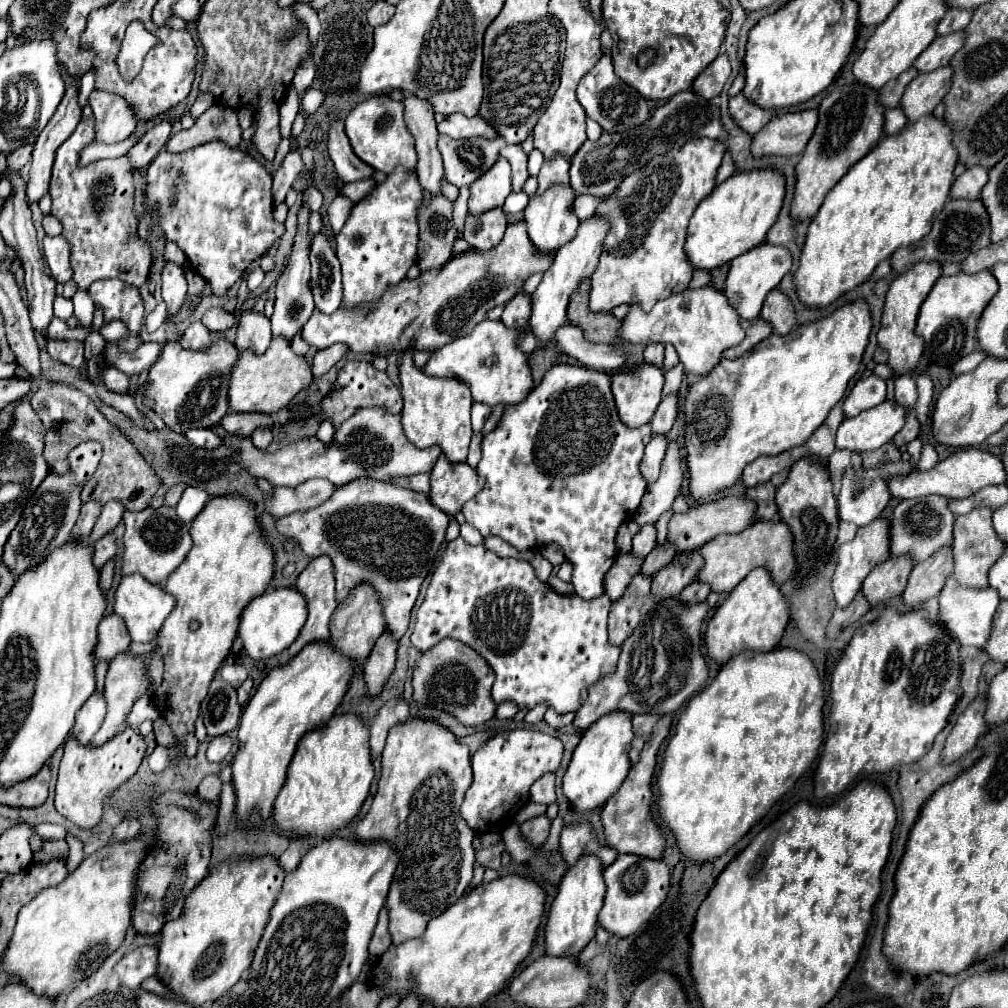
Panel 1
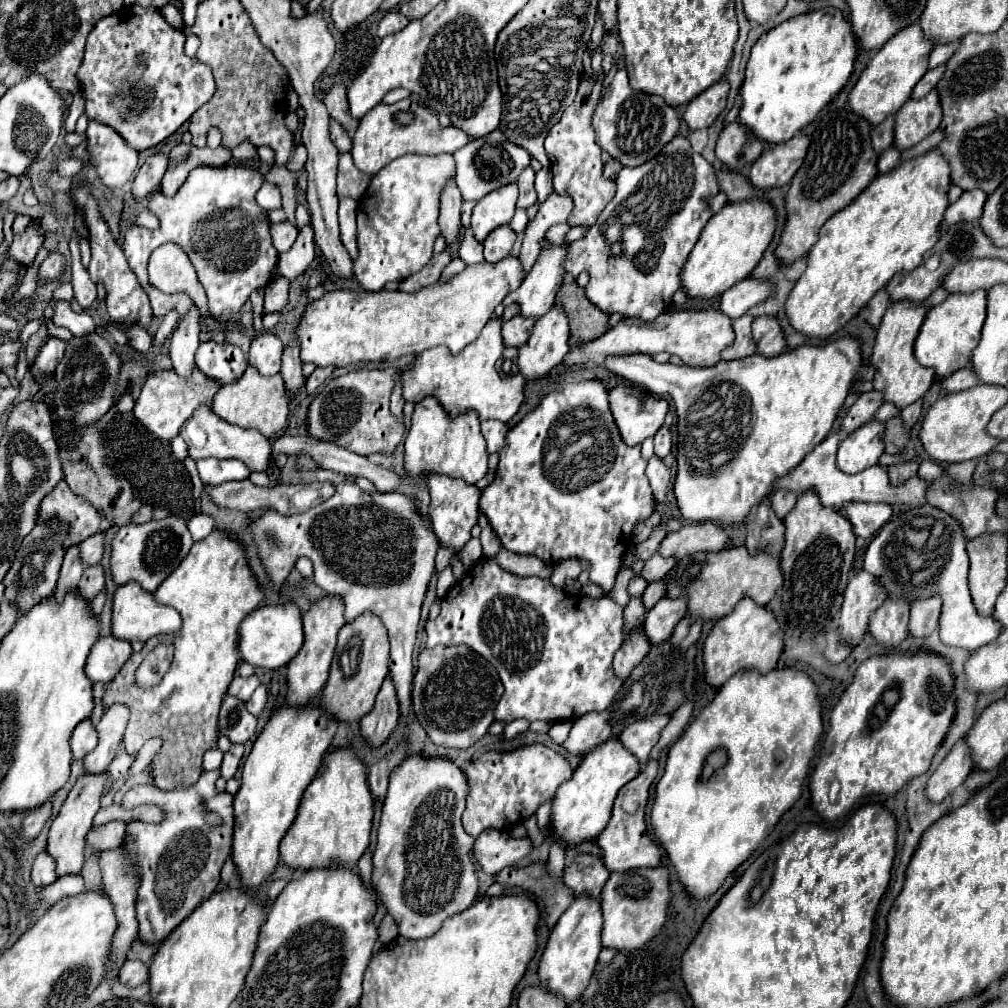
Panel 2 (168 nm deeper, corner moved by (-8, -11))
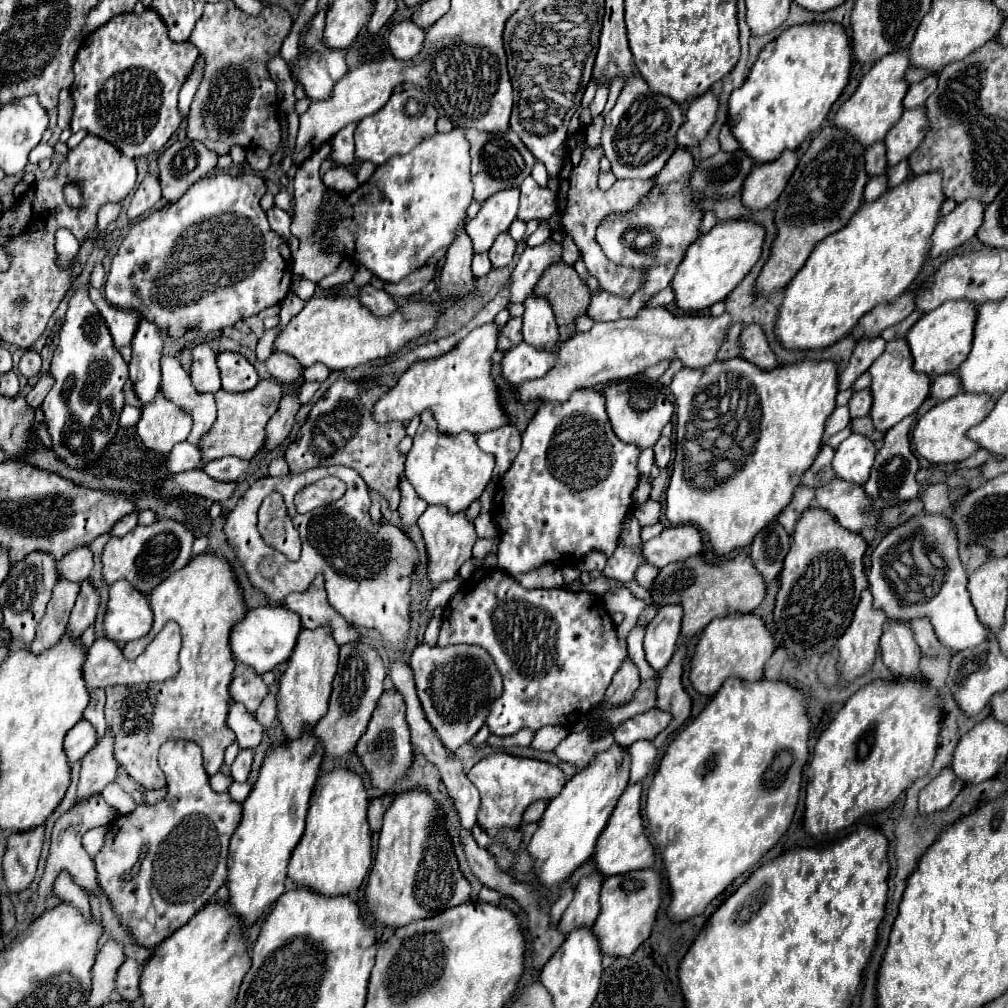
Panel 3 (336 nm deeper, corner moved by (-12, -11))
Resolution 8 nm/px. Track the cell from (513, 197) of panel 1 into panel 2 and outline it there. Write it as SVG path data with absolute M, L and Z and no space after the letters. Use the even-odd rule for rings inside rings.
M517 209L509 225L511 225L511 229L513 229L515 233L521 233L521 231L525 231L527 223L529 223L529 219L527 219L527 213L525 213L523 209Z

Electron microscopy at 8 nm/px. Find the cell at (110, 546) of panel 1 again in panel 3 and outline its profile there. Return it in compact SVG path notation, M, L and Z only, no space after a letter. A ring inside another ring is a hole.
M85 579L85 581L81 581L81 591L79 591L77 603L71 611L67 631L73 637L81 637L83 631L95 621L97 609L99 609L99 591L91 585L89 579Z

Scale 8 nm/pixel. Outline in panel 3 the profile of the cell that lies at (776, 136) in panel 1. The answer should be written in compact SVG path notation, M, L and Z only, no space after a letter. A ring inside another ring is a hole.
M783 151L783 155L775 159L775 163L763 163L763 167L759 167L757 163L743 183L741 199L745 207L763 209L771 205L783 193L787 181L797 167L797 161L797 151Z

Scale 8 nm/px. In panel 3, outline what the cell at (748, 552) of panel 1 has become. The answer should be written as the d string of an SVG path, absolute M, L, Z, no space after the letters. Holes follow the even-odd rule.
M739 553L733 559L727 559L717 565L709 565L701 555L689 557L685 561L667 565L659 571L657 579L651 585L651 599L655 605L679 603L685 611L683 629L685 637L703 631L715 617L725 617L729 613L751 613L767 595L767 585L763 577L755 571L751 557Z

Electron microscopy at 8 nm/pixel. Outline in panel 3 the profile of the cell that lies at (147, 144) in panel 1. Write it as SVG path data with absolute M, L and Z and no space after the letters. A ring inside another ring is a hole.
M147 173L147 175L143 177L143 181L139 183L137 191L133 193L133 199L131 199L131 203L129 203L129 209L127 209L129 221L135 221L139 215L151 211L159 201L161 201L159 177L153 175L153 173Z

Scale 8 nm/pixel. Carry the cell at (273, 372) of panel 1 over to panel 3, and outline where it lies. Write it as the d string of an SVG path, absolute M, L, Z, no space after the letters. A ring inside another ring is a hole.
M261 379L255 389L243 391L243 393L227 393L219 391L215 395L217 401L217 421L209 431L209 437L203 437L199 449L201 449L201 465L225 455L235 455L241 459L251 459L261 445L265 443L265 427L271 419L271 415L279 407L279 399L283 395L283 385L277 379Z

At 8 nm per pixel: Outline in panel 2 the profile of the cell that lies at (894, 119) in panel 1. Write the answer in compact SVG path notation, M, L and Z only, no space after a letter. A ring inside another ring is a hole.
M889 147L889 149L887 149L887 151L885 151L881 157L879 157L879 161L877 161L879 175L893 171L893 169L899 165L899 155L901 155L901 151L899 151L899 149Z

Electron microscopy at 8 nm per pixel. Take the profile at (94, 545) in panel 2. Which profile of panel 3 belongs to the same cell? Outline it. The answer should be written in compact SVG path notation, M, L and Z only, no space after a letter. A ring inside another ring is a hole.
M89 545L67 553L67 557L63 557L63 561L59 561L59 573L61 573L61 577L65 577L69 581L87 579L91 569L93 569L93 551L89 549Z

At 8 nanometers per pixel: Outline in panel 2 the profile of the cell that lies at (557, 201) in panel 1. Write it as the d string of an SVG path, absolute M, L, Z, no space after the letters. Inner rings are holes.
M549 245L541 249L535 267L529 271L519 289L511 291L503 305L519 305L519 315L527 319L543 317L555 305L555 293L563 281L565 245Z

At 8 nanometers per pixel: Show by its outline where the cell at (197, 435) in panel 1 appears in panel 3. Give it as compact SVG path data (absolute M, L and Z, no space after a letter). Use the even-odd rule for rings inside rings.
M221 457L203 465L203 471L217 481L237 481L249 467L249 461L239 457Z

